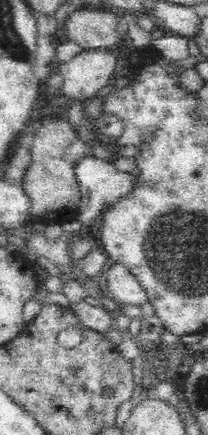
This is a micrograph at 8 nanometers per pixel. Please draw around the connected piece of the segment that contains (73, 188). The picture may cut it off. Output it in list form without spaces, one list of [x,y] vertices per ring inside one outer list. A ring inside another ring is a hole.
[[[44,119],[38,130],[32,134],[33,139],[29,143],[29,150],[31,151],[31,163],[26,174],[22,177],[21,186],[25,190],[25,193],[30,197],[30,216],[52,216],[52,220],[56,218],[62,218],[64,212],[66,212],[66,200],[78,200],[80,196],[80,187],[75,175],[75,162],[78,159],[85,156],[92,156],[92,148],[86,146],[78,134],[74,132],[72,124],[68,122],[62,122],[62,120],[50,120]]]

